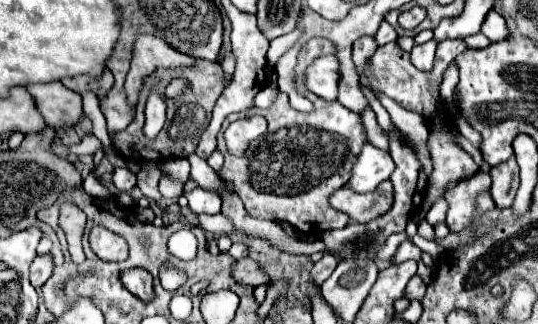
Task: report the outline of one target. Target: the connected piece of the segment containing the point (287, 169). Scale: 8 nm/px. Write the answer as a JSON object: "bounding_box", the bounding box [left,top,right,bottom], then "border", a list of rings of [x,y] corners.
{"bounding_box":[218,39,366,235],"border":[[[310,39],[298,57],[298,67],[296,67],[296,79],[300,79],[298,89],[314,103],[314,111],[310,113],[300,113],[296,109],[290,107],[288,103],[288,95],[280,93],[278,99],[268,107],[268,109],[254,109],[250,113],[254,115],[262,115],[268,121],[268,131],[264,133],[262,141],[254,141],[252,147],[246,151],[244,157],[234,157],[228,153],[224,137],[220,135],[218,139],[218,149],[224,155],[224,167],[220,177],[226,181],[234,181],[234,189],[236,193],[242,197],[246,211],[252,217],[260,217],[260,219],[268,219],[268,221],[288,221],[294,229],[298,229],[300,233],[308,235],[314,231],[314,223],[316,223],[316,235],[328,229],[340,229],[346,227],[350,223],[350,215],[336,211],[328,199],[332,195],[332,191],[344,187],[348,183],[348,179],[352,177],[352,161],[356,161],[356,155],[360,155],[360,147],[366,143],[364,139],[364,125],[358,113],[348,111],[346,107],[340,107],[338,101],[324,101],[320,97],[316,97],[314,93],[310,93],[308,89],[304,89],[304,71],[312,65],[314,59],[322,57],[322,55],[330,55],[336,53],[336,45],[330,43],[328,39]]]}

